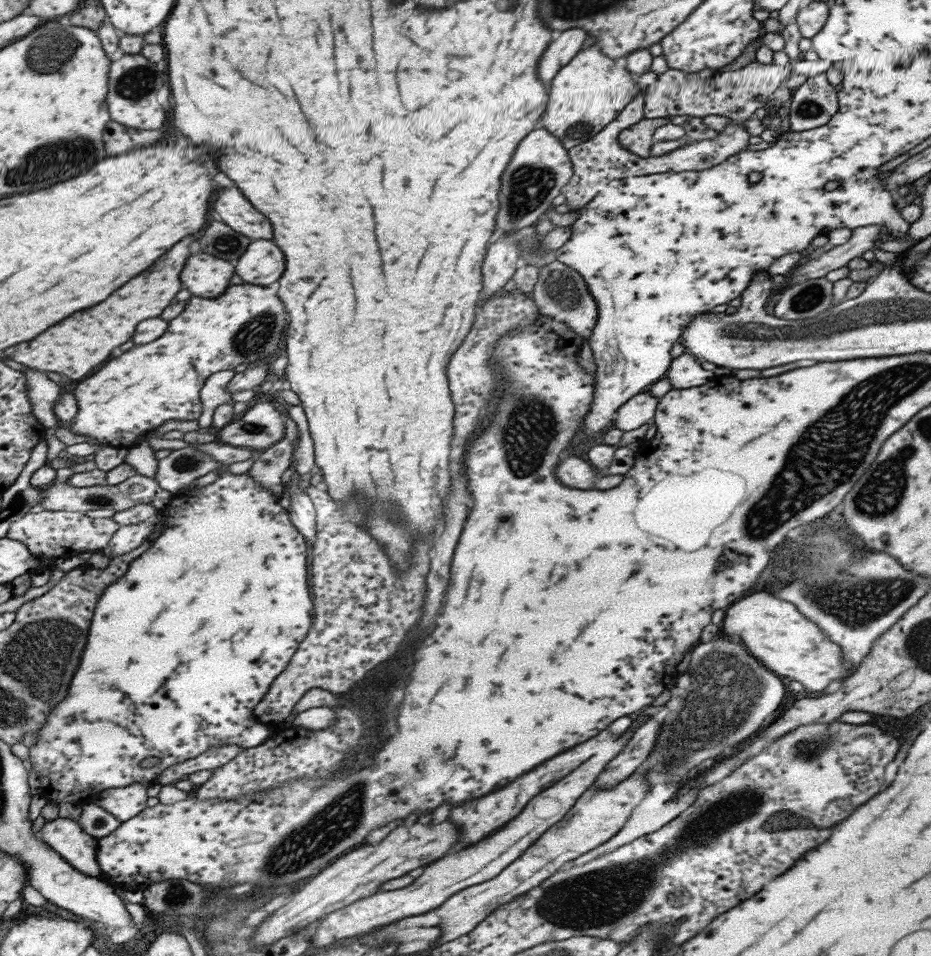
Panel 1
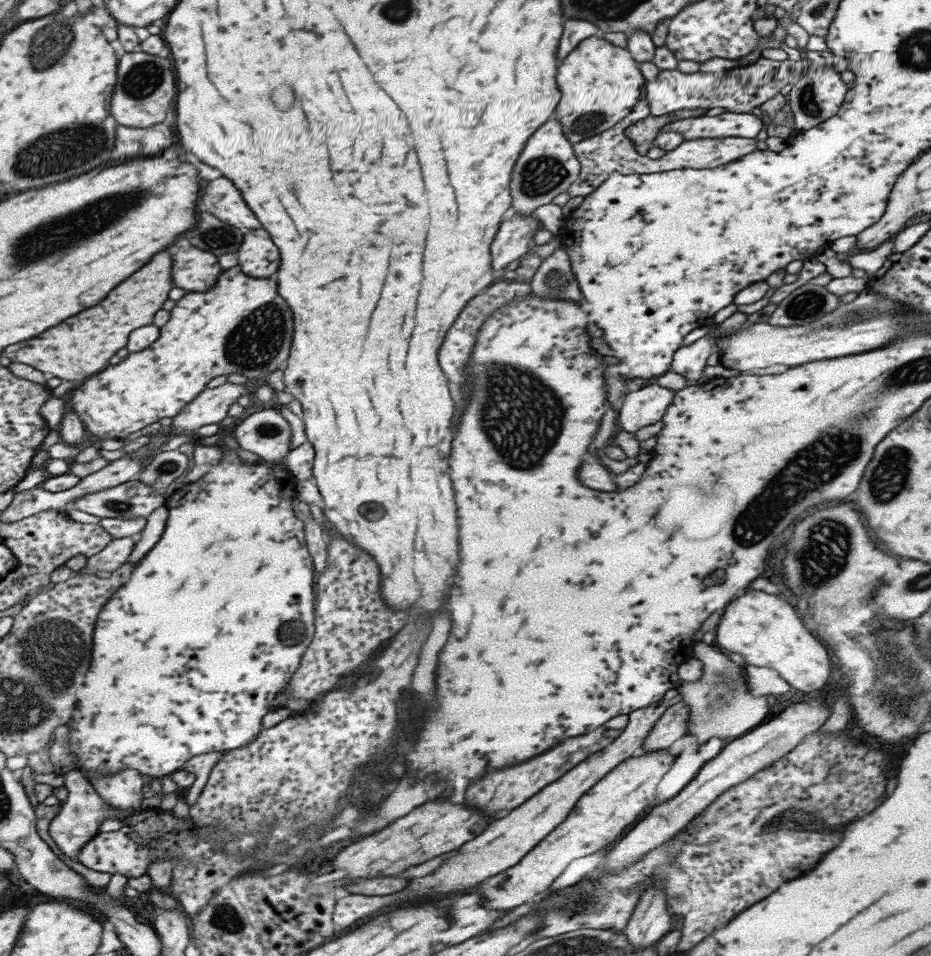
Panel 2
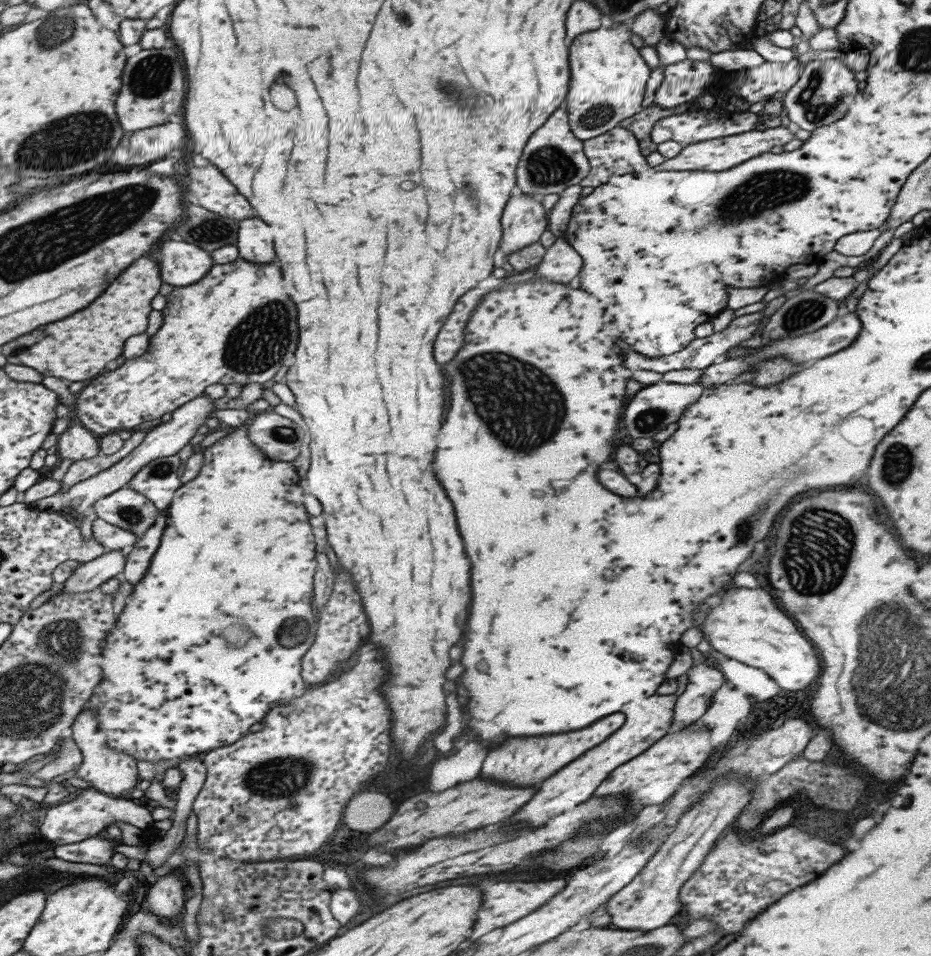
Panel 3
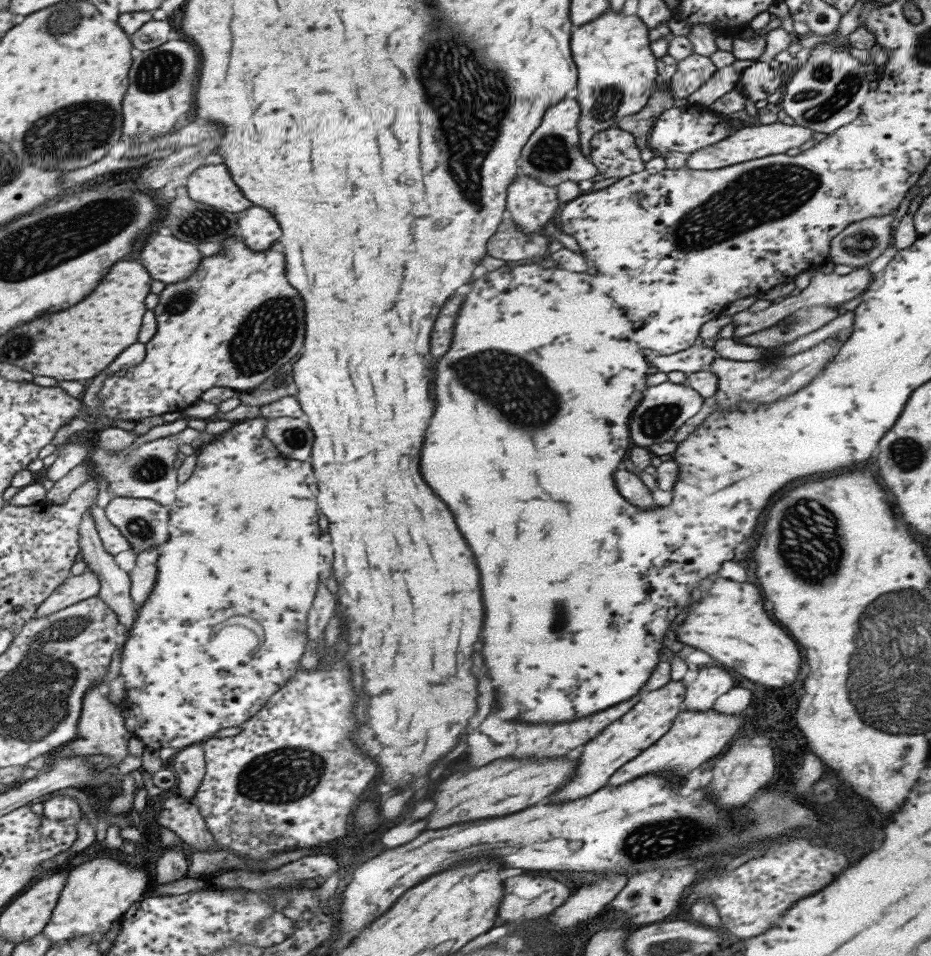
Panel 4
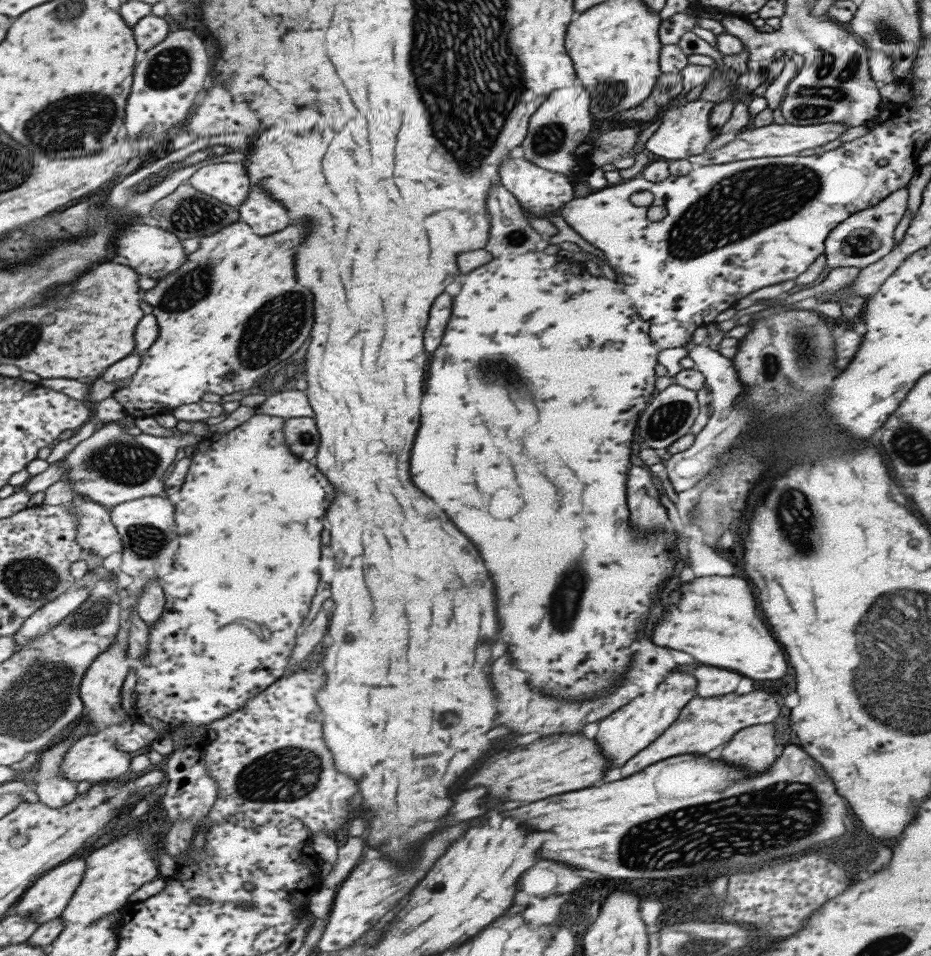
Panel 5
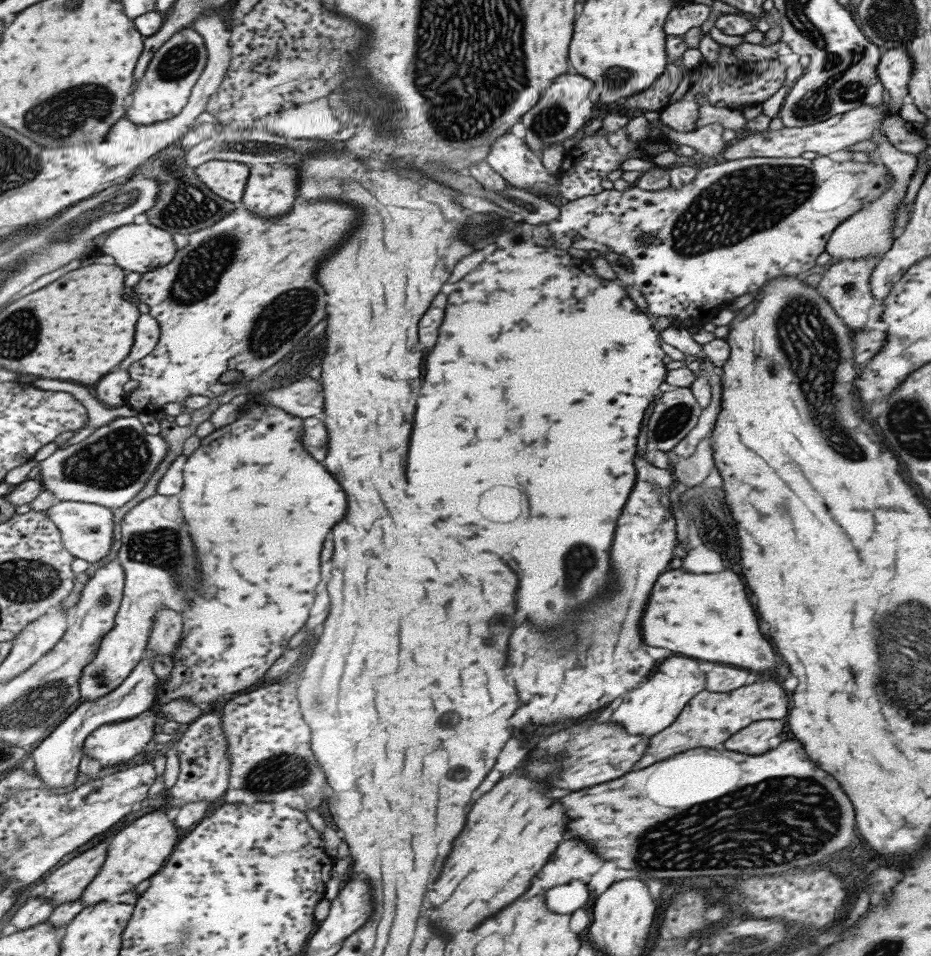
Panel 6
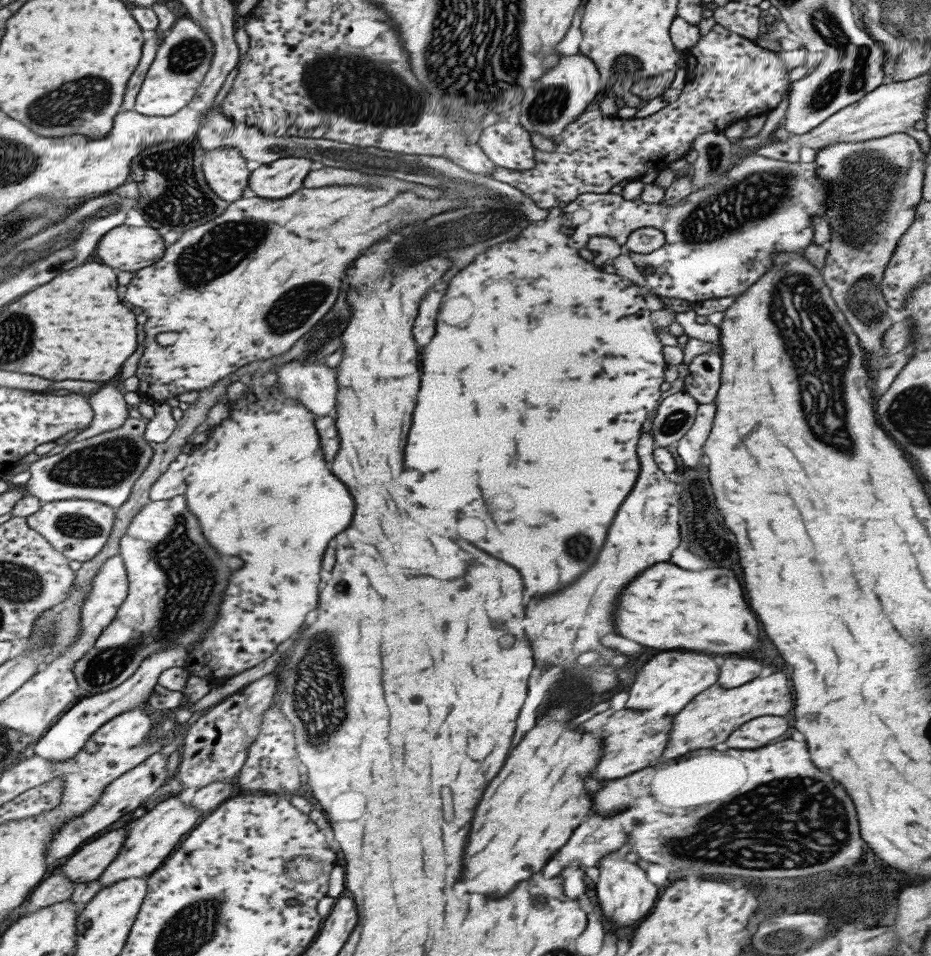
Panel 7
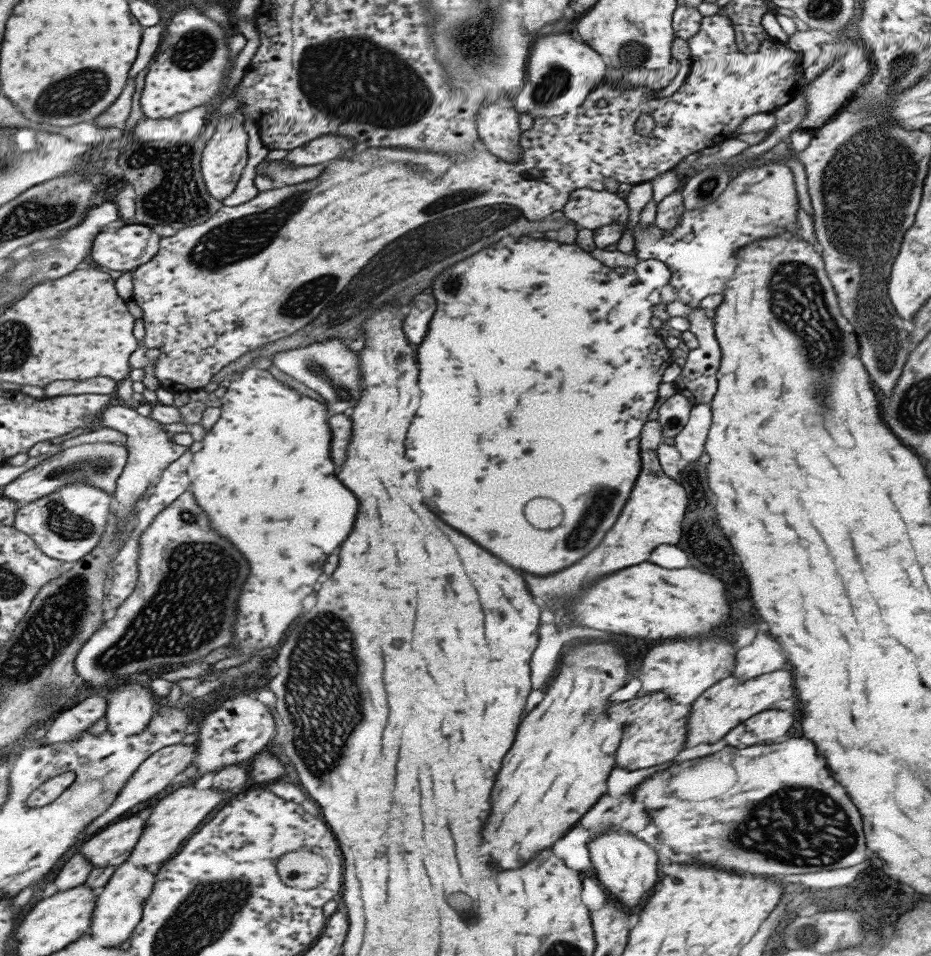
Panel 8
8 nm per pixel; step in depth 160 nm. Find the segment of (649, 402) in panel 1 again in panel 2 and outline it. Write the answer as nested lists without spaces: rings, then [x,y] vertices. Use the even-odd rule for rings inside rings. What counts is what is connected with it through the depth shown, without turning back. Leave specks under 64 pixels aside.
[[[651,381],[640,389],[628,392],[621,398],[616,420],[621,430],[633,433],[644,426],[662,420],[674,395],[674,390],[660,387]]]

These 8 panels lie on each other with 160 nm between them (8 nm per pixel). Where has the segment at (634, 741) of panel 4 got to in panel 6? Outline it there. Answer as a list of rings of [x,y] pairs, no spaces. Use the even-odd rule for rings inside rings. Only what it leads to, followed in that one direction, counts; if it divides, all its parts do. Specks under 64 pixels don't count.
[[[671,656],[653,670],[647,682],[640,682],[621,696],[622,702],[613,710],[609,720],[616,725],[621,724],[623,728],[639,736],[651,738],[670,725],[687,704],[687,700],[704,688],[705,674],[699,670],[695,660],[683,658],[683,656]]]

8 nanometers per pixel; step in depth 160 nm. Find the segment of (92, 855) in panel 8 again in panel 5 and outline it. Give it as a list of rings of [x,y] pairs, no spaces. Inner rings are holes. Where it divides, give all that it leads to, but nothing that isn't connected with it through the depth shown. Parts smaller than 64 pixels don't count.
[[[82,859],[56,866],[26,891],[13,914],[33,917],[40,926],[60,918],[82,885],[85,870],[86,861]]]

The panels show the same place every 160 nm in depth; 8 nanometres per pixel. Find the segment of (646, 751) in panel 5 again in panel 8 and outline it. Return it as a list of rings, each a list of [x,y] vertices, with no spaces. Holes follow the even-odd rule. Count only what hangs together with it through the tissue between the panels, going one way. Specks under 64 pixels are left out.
[[[787,670],[760,674],[753,678],[735,678],[727,676],[721,682],[713,684],[711,688],[703,691],[699,698],[695,699],[695,706],[691,706],[691,716],[688,714],[686,724],[686,739],[683,748],[711,742],[717,742],[725,736],[728,730],[747,720],[749,716],[761,712],[761,710],[787,710],[795,702],[793,698],[793,686],[791,686],[791,674]]]

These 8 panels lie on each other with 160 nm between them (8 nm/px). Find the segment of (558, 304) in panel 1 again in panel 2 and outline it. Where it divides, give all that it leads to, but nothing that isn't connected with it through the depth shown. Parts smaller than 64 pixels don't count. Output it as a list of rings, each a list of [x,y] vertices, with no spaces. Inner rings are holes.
[[[557,247],[540,261],[529,280],[530,290],[544,299],[561,299],[576,303],[581,300],[576,277],[570,269],[569,257],[563,247]]]

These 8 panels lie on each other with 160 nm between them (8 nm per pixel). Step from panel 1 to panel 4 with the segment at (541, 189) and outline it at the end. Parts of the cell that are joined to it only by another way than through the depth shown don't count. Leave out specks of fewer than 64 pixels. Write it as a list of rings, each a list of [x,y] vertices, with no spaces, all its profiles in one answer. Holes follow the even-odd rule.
[[[563,97],[559,102],[548,106],[539,126],[529,135],[520,150],[518,165],[528,177],[536,178],[545,186],[556,187],[565,180],[590,180],[598,172],[593,163],[580,151],[579,105],[575,99]]]

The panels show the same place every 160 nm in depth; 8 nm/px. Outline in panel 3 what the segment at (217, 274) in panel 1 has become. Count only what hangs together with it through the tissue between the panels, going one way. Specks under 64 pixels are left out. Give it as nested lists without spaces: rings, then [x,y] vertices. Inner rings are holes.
[[[163,242],[157,248],[159,274],[165,284],[187,286],[203,278],[211,266],[211,258],[205,250],[187,242]]]

